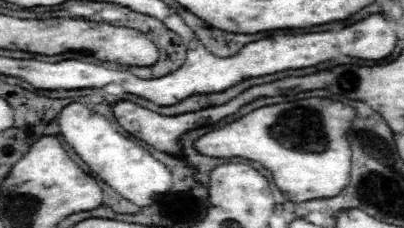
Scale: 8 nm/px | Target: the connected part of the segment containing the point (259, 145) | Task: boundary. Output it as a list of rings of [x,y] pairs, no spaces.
[[[300,99],[290,103],[276,103],[268,107],[260,107],[224,127],[212,129],[206,135],[194,141],[194,149],[208,157],[242,157],[260,163],[272,173],[276,187],[290,201],[310,201],[320,197],[338,195],[346,183],[350,181],[350,147],[346,143],[346,127],[350,127],[350,119],[354,117],[354,109],[332,99]]]

